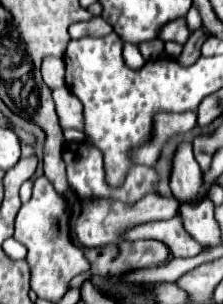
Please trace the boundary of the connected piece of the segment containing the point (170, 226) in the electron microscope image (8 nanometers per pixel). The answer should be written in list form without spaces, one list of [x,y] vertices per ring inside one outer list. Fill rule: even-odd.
[[[175,215],[169,221],[155,221],[135,225],[125,231],[125,239],[161,239],[173,251],[175,257],[195,257],[203,251],[203,245],[197,243],[183,227],[181,215]]]

